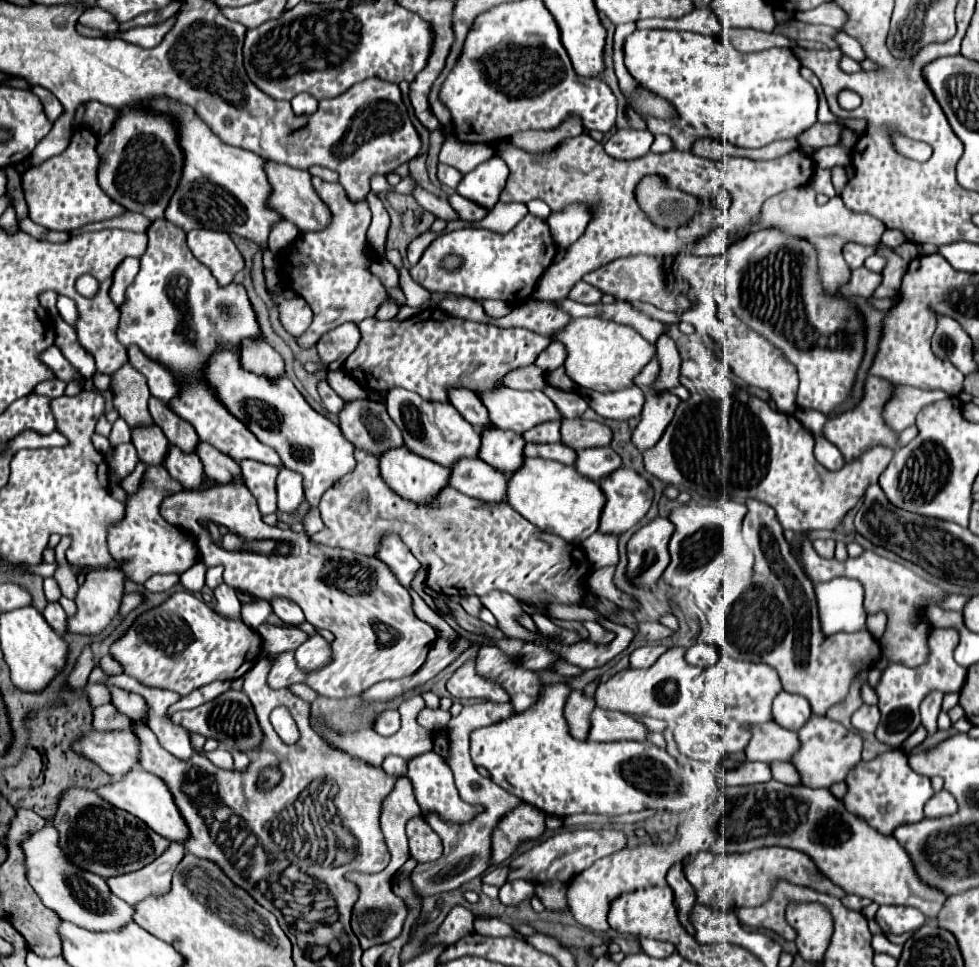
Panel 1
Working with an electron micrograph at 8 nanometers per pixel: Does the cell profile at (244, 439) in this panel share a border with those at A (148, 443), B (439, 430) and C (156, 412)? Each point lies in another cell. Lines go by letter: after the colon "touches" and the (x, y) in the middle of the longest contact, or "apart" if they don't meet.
A: apart
B: apart
C: touches (184, 420)

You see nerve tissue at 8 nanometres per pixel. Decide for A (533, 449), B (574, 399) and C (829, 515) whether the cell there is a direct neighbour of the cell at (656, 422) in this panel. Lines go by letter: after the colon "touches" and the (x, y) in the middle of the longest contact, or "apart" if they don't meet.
A: apart
B: apart
C: touches (664, 429)

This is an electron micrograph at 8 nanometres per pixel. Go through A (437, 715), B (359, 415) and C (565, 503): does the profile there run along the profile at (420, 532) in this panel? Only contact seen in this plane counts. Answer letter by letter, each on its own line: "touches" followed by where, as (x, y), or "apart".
A: apart
B: touches (366, 451)
C: touches (521, 515)

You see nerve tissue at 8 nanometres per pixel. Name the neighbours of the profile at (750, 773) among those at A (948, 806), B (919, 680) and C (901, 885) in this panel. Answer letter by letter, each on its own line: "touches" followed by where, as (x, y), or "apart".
A: apart
B: apart
C: touches (747, 784)

